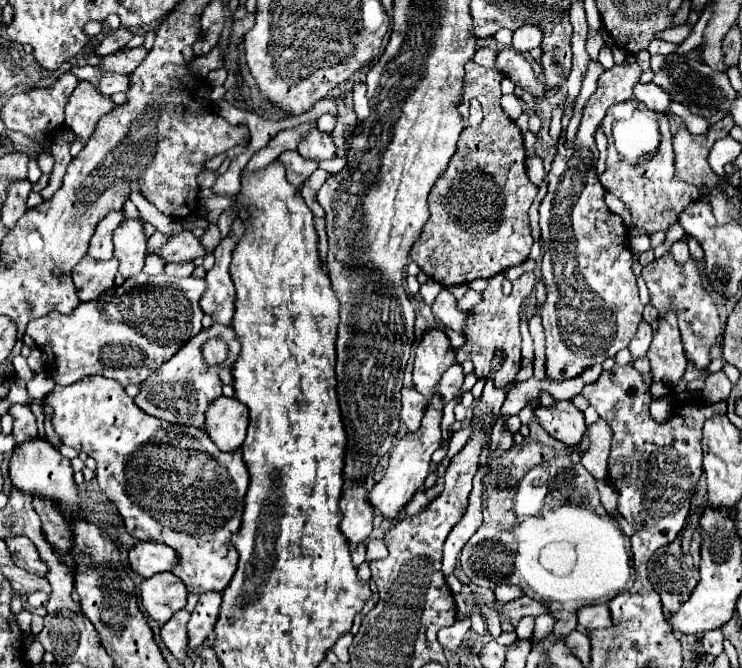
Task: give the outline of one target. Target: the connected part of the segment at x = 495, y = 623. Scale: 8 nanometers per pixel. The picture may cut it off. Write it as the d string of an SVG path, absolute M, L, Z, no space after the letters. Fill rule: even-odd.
M483 608L481 612L485 612L485 618L487 618L487 624L489 624L489 632L493 636L499 636L501 634L501 628L499 628L499 614L495 614L491 608Z

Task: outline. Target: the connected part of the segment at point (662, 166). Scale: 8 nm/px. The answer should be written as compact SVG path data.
M627 100L607 110L603 130L609 140L607 168L601 174L603 188L627 204L633 226L649 236L657 230L667 232L667 228L677 222L679 212L699 198L697 186L685 184L673 176L673 148L667 114L653 112L639 100Z

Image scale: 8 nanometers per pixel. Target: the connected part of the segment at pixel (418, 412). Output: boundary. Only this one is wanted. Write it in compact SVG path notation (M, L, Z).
M403 388L401 390L401 420L409 430L417 430L423 418L423 412L427 408L427 400L415 390L415 388Z

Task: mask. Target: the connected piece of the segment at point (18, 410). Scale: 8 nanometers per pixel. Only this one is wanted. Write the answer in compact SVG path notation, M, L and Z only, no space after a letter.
M15 404L15 406L11 406L11 416L15 420L13 438L17 444L37 440L37 420L35 420L31 408L27 408L27 412L25 412L23 406Z

